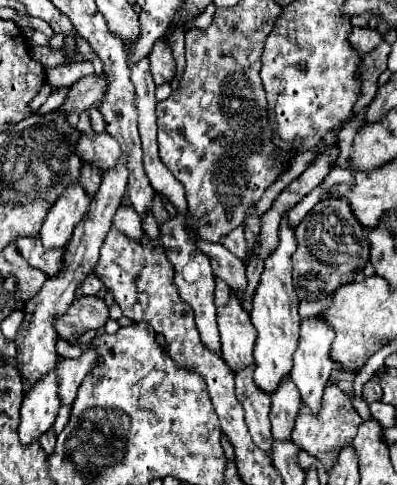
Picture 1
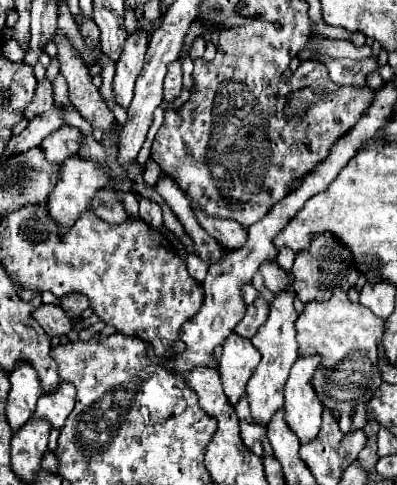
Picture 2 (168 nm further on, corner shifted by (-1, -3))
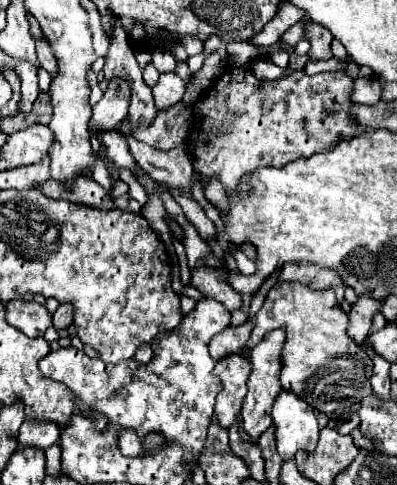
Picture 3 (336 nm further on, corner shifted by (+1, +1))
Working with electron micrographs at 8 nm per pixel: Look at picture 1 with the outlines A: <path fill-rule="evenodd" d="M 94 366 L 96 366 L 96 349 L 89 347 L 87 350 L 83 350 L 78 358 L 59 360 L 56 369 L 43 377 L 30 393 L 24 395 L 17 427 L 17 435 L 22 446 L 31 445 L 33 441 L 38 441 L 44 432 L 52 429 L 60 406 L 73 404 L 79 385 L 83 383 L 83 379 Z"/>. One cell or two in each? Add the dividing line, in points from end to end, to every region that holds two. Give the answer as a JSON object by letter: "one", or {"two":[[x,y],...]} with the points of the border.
{"A":{"two":[[55,370],[57,395],[62,404]]}}

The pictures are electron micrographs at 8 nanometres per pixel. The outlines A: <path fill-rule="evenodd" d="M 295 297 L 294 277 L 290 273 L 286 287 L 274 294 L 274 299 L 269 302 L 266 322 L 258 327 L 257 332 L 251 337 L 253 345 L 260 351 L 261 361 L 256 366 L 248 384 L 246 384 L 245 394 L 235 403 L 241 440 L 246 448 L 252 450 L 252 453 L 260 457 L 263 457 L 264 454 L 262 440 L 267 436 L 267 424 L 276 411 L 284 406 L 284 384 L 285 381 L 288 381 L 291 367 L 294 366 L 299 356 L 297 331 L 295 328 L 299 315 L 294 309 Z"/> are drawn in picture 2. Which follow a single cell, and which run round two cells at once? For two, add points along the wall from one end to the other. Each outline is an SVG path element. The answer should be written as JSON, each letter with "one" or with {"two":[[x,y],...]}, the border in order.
{"A":{"two":[[246,393],[252,418],[266,424]]}}

